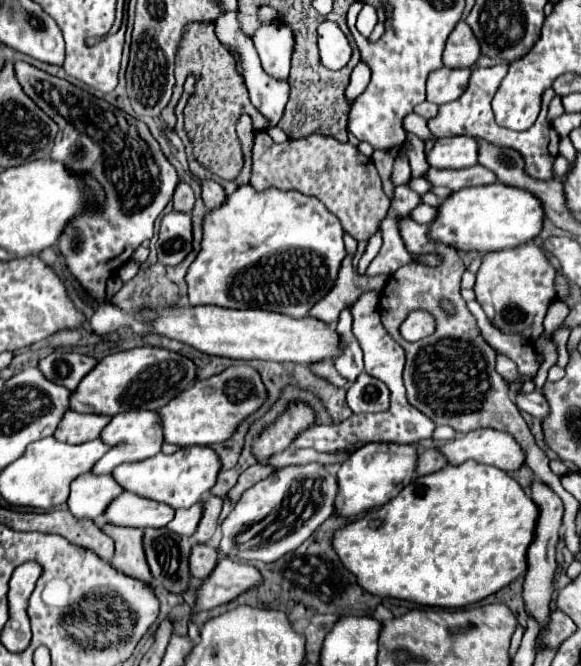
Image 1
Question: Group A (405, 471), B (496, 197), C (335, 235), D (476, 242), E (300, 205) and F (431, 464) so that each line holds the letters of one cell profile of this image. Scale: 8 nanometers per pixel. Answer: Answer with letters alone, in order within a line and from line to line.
A
B D
C E
F

